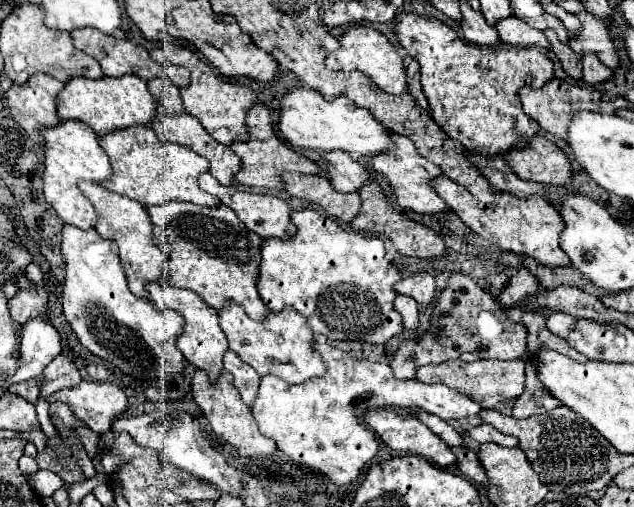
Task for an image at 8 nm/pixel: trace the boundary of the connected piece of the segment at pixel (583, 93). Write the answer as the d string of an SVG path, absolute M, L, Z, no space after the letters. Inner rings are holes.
M557 78L551 80L551 82L547 82L539 90L525 86L525 88L519 90L519 96L521 96L521 102L523 102L525 114L531 116L541 126L541 130L553 134L559 140L565 140L567 130L569 130L569 120L577 112L581 112L581 110L603 112L603 94L601 92L597 92L591 86L573 86L573 84L563 82L563 80L557 80Z

